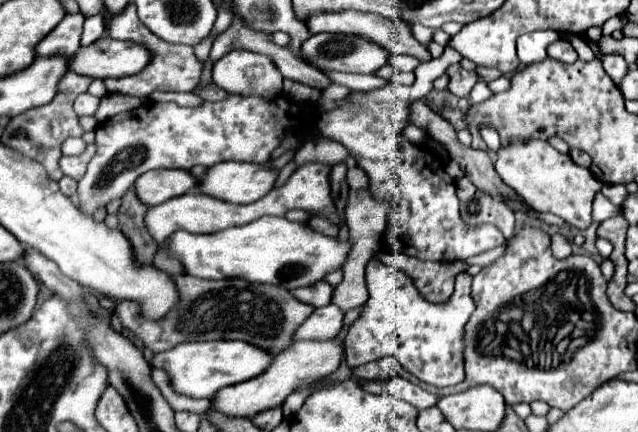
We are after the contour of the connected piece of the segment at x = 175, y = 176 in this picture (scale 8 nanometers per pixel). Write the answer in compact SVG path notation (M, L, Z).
M159 169L159 171L143 173L135 181L135 191L145 205L153 207L167 199L185 195L197 185L199 179L185 169Z

